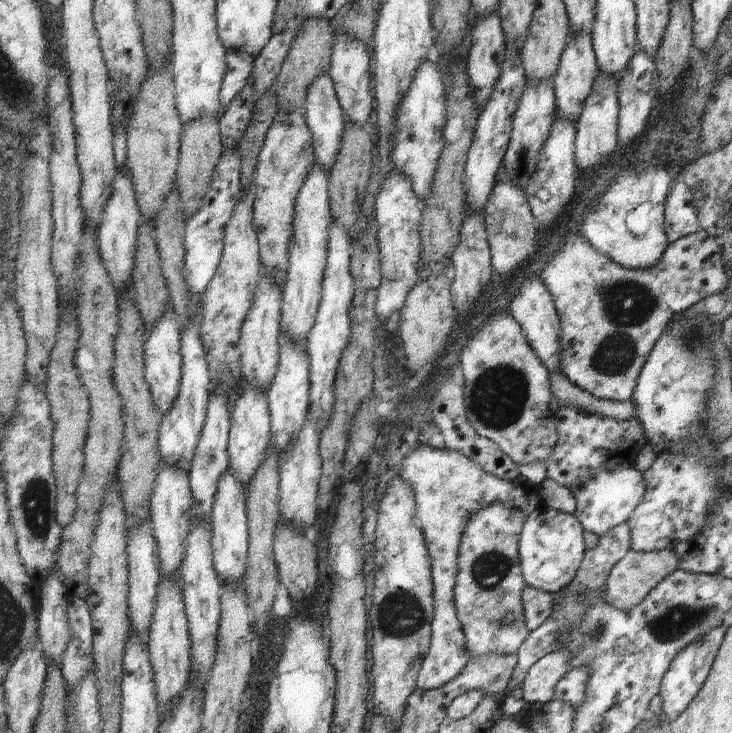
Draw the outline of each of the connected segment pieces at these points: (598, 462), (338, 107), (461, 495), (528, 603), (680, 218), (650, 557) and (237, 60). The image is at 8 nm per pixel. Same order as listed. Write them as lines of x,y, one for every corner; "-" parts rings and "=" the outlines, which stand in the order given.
571,405
556,408
558,446
548,460
548,478
573,491
582,481
602,469
615,470
622,464
631,465
646,444
642,425
635,416
627,420
611,420
588,413
=
330,74
319,77
310,88
307,95
307,104
304,114
306,116
309,128
314,136
314,149
316,162
322,169
331,172
336,165
338,154
342,150
344,132
346,131
346,117
342,104
338,99
335,83
=
428,444
419,446
402,462
401,477
407,481
416,494
417,525
426,536
426,543
432,558
434,580
435,616
432,624
432,641
425,656
422,670
418,674
418,688
422,691
446,686
459,676
467,663
474,657
468,650
466,632
458,615
455,602
455,587
458,583
458,558
463,533
471,517
481,509
501,503
512,509
522,510
530,515
541,502
539,487
531,482
509,482
483,470
479,464
461,452
447,447
442,450
=
528,586
524,590
526,623
531,632
549,620
554,611
554,603
557,597
555,593
548,593
532,586
=
680,179
673,180
668,188
663,220
664,233
669,243
700,229
691,190
=
677,550
658,551
632,551
618,560
609,571
606,578
604,597
602,598
608,605
613,605
616,609
626,611
637,606
643,599
658,586
670,572
678,568
=
229,51
226,54
226,63
229,69
222,84
224,112
229,107
230,102
233,102
239,92
249,84
250,76
254,72
254,62
254,58
243,51

